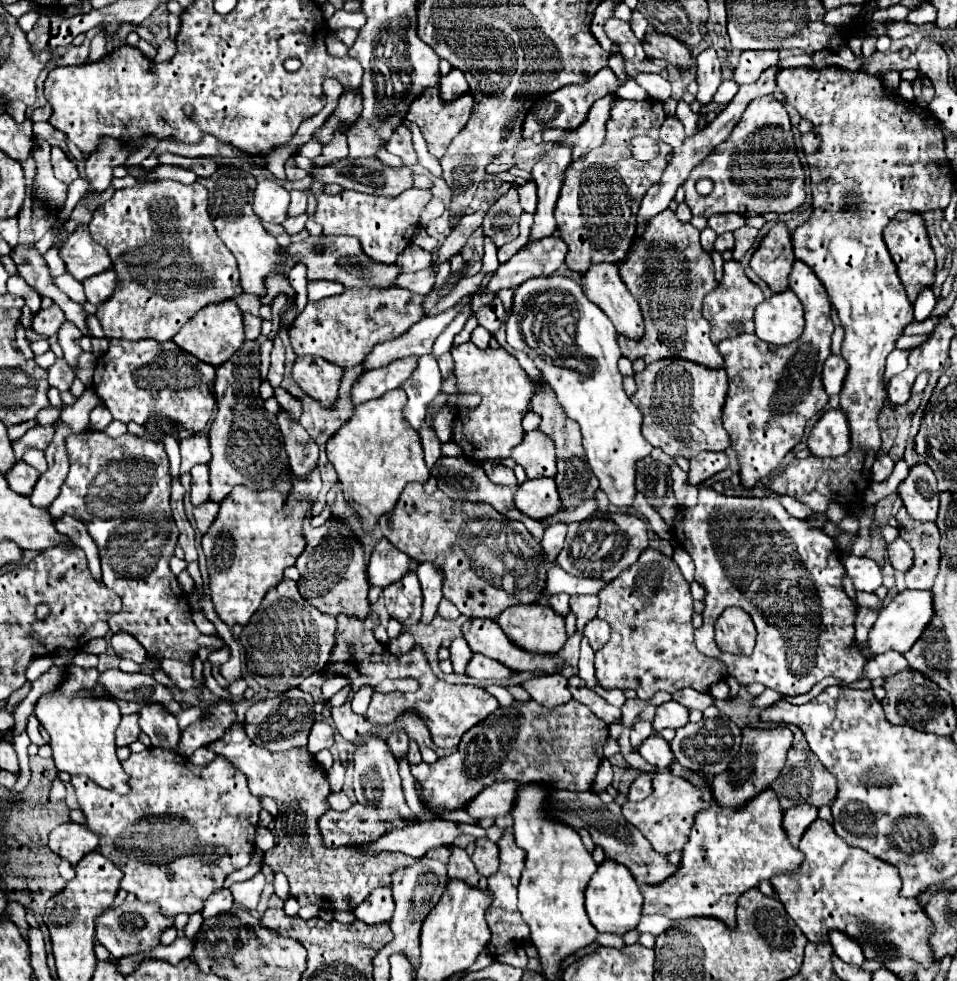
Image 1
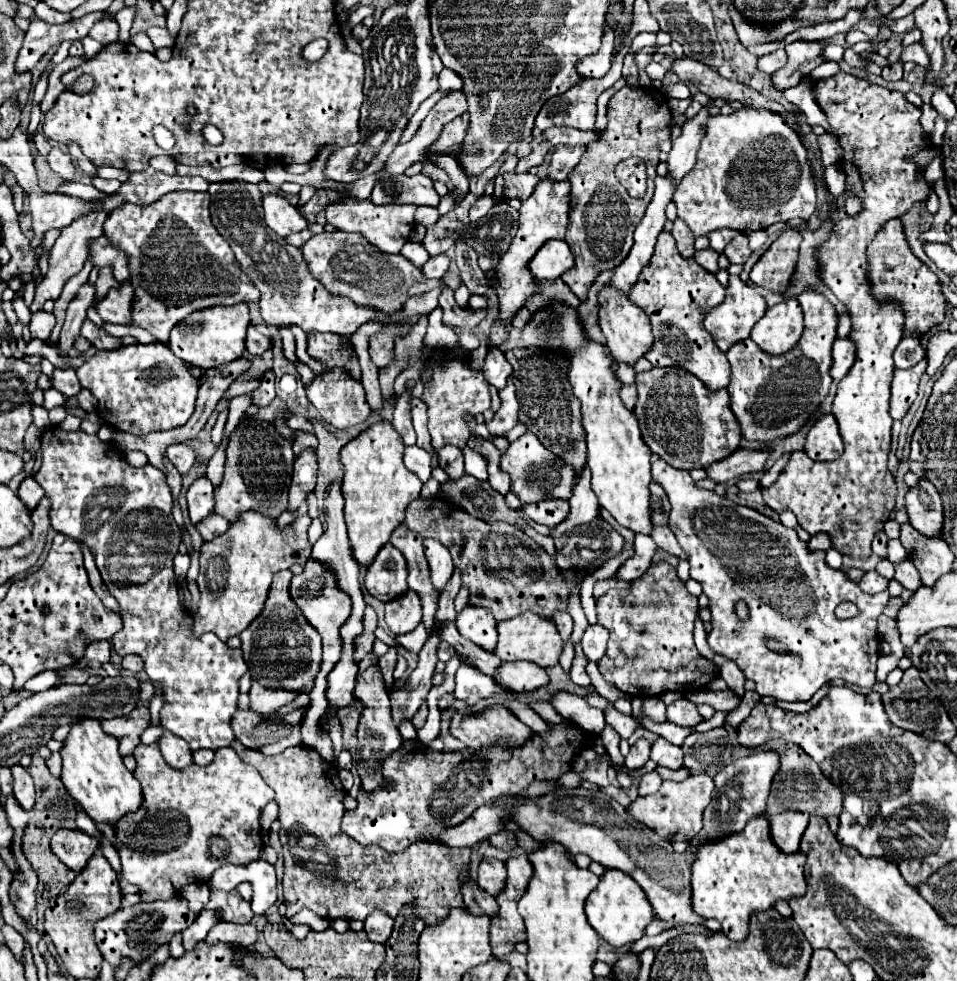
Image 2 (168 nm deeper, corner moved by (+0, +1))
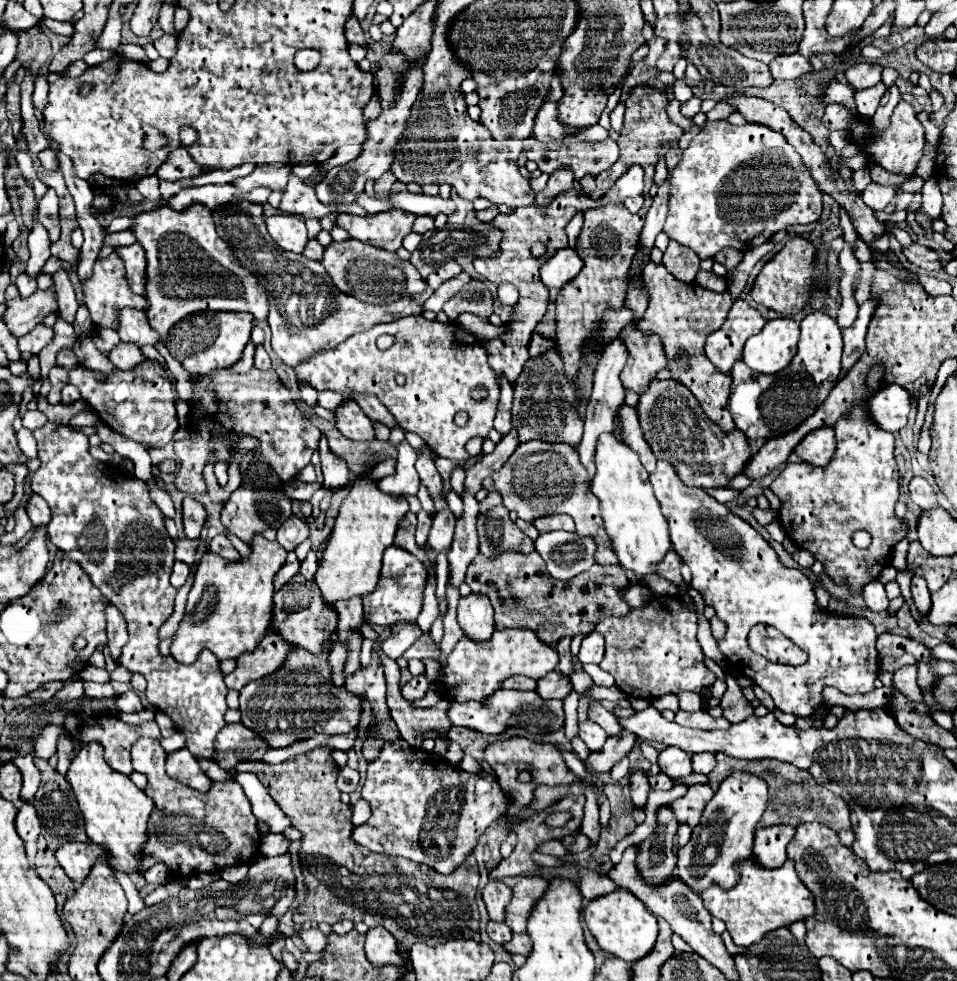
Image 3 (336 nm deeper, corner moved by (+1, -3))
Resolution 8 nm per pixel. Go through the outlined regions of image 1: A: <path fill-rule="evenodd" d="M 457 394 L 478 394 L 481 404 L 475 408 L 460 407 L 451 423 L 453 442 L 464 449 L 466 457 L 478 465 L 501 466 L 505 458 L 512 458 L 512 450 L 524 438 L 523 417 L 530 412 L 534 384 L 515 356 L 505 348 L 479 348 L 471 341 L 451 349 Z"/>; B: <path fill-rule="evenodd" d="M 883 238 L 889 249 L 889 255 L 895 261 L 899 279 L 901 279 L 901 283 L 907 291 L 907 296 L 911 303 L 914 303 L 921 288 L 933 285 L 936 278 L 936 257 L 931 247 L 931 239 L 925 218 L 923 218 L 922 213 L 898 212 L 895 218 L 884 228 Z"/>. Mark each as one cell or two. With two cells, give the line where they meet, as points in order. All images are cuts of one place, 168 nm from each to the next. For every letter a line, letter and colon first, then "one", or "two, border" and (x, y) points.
A: one
B: one

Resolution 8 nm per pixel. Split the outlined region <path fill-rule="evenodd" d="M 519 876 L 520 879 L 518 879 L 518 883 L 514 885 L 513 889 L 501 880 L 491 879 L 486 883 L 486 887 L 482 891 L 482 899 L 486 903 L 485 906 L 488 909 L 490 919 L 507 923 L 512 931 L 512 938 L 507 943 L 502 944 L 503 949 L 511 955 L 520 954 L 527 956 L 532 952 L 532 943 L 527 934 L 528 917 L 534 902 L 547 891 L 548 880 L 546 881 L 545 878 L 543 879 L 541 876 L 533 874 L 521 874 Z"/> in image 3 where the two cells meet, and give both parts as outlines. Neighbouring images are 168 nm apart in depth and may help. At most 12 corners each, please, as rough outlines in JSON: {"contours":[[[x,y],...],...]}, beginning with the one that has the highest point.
{"contours":[[[521,874],[505,923],[512,938],[502,947],[527,956],[532,943],[527,921],[534,902],[544,895],[548,880]],[[491,879],[482,891],[490,919],[505,922],[513,889]]]}

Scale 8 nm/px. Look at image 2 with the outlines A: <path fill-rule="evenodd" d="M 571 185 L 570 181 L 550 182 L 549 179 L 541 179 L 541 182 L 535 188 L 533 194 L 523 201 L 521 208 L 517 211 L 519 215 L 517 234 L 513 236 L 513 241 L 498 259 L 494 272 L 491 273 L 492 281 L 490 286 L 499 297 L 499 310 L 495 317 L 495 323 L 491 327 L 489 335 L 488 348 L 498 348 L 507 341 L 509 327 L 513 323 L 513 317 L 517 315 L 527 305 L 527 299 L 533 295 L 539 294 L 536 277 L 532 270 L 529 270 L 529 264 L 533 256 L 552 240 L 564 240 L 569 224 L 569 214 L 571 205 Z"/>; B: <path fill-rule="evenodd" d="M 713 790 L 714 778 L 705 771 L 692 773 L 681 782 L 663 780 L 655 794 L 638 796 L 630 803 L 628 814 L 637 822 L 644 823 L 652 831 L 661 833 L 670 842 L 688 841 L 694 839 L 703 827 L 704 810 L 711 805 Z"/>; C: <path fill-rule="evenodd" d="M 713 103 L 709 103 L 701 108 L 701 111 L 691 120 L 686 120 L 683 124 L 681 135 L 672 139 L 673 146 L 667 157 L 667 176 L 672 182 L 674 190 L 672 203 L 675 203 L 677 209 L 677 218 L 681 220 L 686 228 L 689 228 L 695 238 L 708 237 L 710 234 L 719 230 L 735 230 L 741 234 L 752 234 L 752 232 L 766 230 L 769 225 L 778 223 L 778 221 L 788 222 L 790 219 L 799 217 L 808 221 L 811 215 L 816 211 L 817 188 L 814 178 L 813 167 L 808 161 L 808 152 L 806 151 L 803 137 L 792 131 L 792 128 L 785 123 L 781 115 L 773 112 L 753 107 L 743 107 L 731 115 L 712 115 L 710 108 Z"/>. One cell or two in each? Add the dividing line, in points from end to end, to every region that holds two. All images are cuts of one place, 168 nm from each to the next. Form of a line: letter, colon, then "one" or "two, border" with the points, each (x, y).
A: one
B: one
C: two, border (709, 115), (704, 122), (704, 132), (700, 138), (694, 164), (675, 189)

